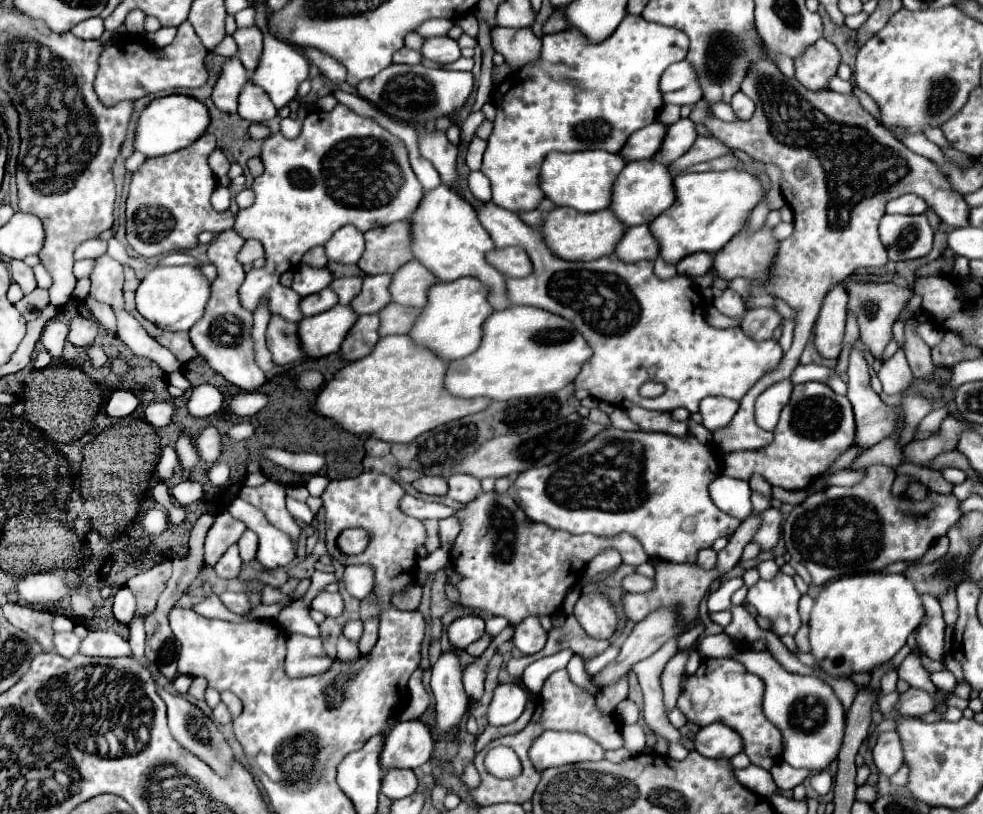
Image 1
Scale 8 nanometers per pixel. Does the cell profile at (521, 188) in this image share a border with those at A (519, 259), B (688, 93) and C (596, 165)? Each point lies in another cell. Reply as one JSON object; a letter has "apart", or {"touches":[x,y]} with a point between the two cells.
{"A":"apart","B":{"touches":[661,76]},"C":{"touches":[568,152]}}

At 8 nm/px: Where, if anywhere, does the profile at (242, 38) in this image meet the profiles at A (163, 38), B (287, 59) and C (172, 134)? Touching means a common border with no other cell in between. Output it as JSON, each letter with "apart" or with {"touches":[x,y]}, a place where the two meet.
{"A":"apart","B":{"touches":[260,55]},"C":"apart"}

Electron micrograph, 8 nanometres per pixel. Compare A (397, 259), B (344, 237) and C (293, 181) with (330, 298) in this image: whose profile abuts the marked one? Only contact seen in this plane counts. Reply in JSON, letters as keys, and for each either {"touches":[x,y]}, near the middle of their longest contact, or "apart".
{"A":"apart","B":"apart","C":{"touches":[300,307]}}

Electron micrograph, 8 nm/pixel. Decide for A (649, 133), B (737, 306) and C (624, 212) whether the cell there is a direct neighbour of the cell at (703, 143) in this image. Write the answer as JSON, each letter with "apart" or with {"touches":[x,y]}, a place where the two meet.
{"A":"apart","B":"apart","C":{"touches":[669,171]}}

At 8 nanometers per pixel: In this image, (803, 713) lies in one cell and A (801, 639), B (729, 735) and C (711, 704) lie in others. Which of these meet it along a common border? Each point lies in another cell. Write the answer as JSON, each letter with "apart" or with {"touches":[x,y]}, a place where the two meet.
{"A":"apart","B":"apart","C":{"touches":[762,701]}}

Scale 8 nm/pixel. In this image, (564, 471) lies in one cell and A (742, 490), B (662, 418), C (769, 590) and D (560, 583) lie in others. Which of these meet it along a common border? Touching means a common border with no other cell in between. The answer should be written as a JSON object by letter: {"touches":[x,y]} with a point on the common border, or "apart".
{"A":{"touches":[716,505]},"B":{"touches":[664,432]},"C":"apart","D":{"touches":[574,533]}}

